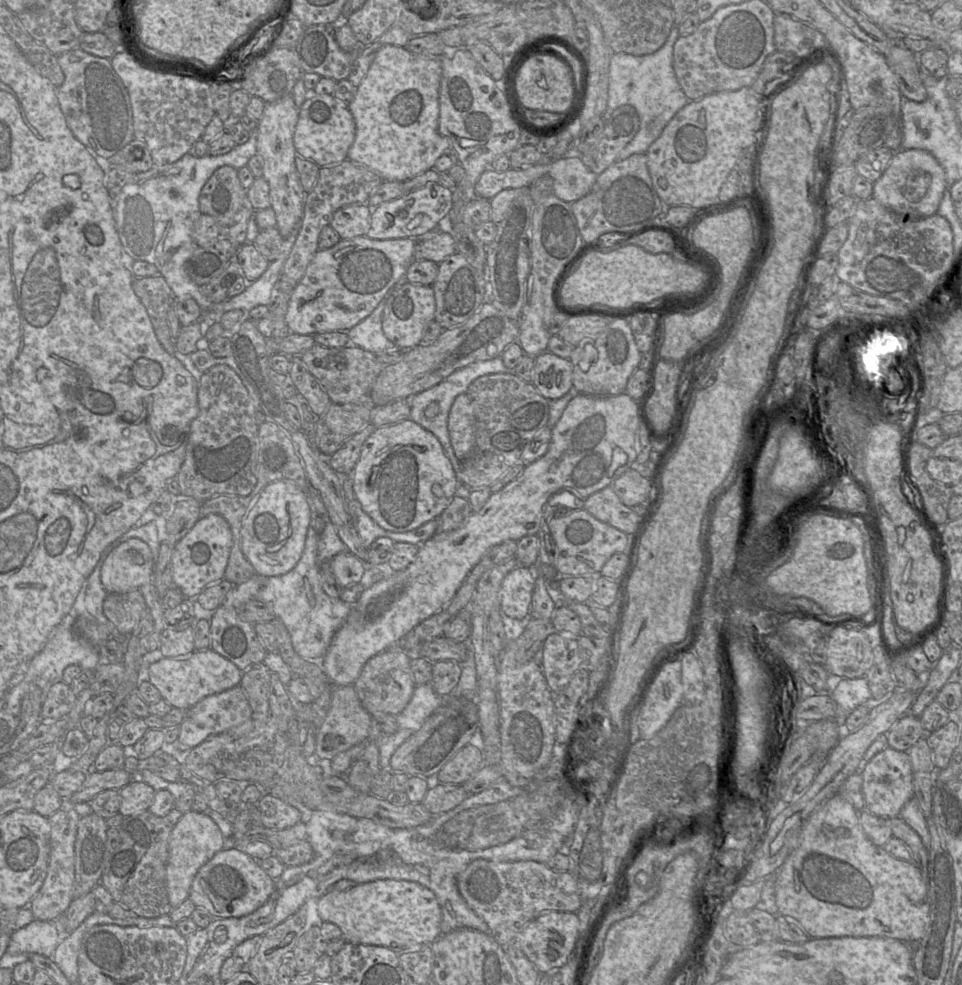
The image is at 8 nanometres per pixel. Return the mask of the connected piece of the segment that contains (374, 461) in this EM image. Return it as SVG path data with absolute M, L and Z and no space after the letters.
M411 419L376 428L362 446L360 458L352 472L355 498L362 509L382 528L407 532L438 519L455 496L460 484L456 471L445 455L438 438Z

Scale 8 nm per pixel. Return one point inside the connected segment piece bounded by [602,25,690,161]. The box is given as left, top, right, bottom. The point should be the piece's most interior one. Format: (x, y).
(648, 83)

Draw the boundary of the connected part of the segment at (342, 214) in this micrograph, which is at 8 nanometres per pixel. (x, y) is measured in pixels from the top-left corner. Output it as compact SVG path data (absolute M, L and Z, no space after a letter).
M351 204L338 209L332 218L331 226L340 239L366 236L370 229L372 208L368 204Z

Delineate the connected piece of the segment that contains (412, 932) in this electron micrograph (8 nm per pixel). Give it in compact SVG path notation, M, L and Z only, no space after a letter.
M376 880L357 884L346 891L327 892L319 898L317 912L323 922L333 923L341 929L342 938L347 943L383 946L396 954L430 947L442 935L442 913L435 894L427 887L412 881Z

